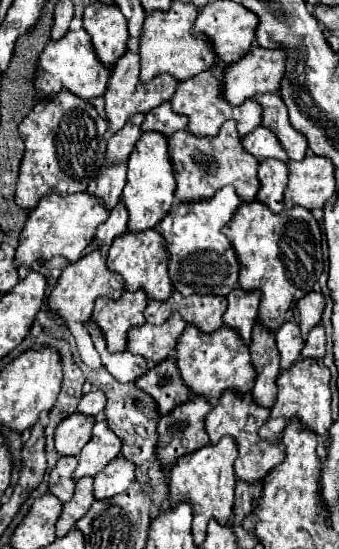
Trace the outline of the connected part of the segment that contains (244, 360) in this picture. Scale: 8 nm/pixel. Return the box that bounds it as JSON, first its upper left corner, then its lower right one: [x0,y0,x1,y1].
[172,324,256,400]

